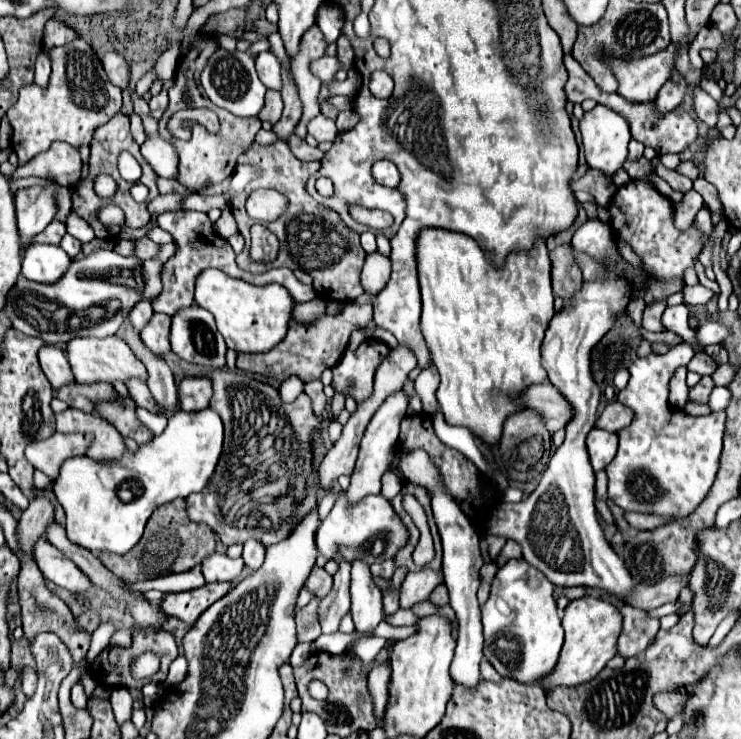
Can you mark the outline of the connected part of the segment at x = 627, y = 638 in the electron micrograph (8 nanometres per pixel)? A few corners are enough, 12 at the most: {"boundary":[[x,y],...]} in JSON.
{"boundary":[[625,604],[619,654],[641,654],[659,632],[659,620]]}

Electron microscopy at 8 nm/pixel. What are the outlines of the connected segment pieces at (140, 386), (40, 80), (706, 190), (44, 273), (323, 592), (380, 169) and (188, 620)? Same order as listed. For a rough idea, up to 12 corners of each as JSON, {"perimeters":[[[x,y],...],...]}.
{"perimeters":[[[127,382],[129,394],[137,406],[157,414],[153,400],[145,382]],[[47,48],[35,64],[35,84],[45,88],[49,84],[51,60]],[[703,176],[693,182],[693,190],[703,196],[705,206],[723,218],[717,190]],[[33,244],[23,254],[23,276],[55,284],[71,258],[61,246]],[[323,568],[311,570],[305,586],[315,596],[325,598],[333,588]],[[377,160],[371,174],[377,184],[399,184],[399,174],[393,162]],[[233,582],[165,594],[161,610],[193,626]]]}

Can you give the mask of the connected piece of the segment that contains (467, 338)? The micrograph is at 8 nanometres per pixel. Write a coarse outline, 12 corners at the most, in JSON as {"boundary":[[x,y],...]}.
{"boundary":[[423,230],[421,332],[451,426],[485,444],[547,378],[545,242],[495,268]]}

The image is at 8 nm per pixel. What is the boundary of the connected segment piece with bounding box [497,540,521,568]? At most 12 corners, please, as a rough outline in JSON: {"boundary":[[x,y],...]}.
{"boundary":[[507,540],[497,556],[497,566],[505,566],[511,558],[521,558],[521,546]]}

